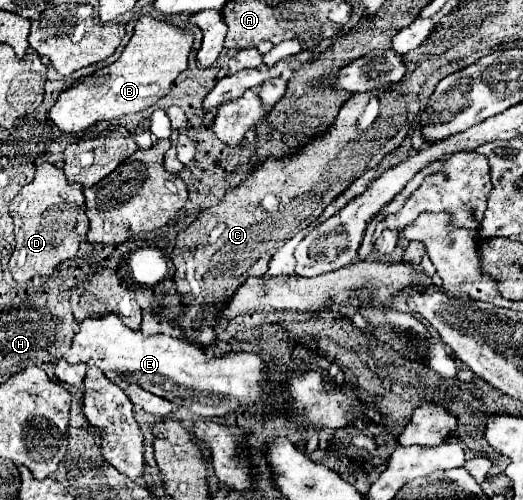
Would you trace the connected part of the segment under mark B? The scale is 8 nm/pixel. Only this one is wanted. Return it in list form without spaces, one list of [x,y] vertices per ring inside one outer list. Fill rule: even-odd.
[[[142,16],[136,22],[134,34],[120,58],[114,64],[104,66],[100,72],[80,78],[68,90],[64,90],[48,116],[62,132],[78,134],[100,120],[114,120],[124,114],[142,112],[170,92],[176,76],[188,66],[190,50],[192,36],[186,30],[170,26],[168,22],[152,16]]]

